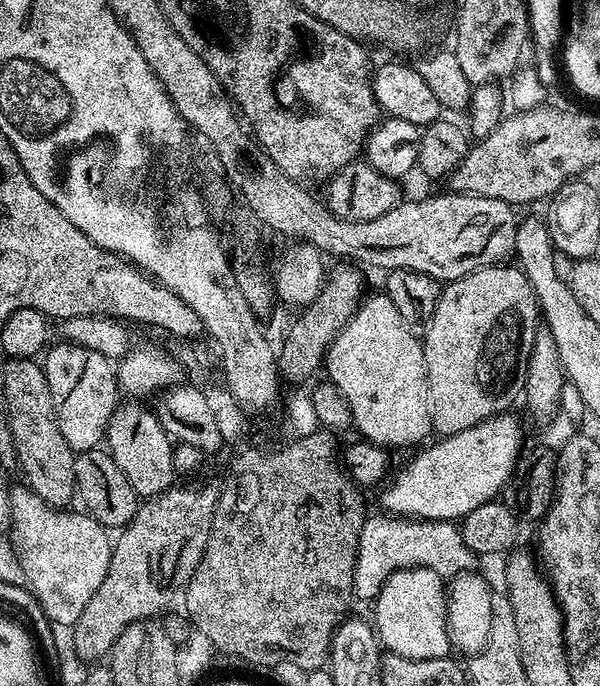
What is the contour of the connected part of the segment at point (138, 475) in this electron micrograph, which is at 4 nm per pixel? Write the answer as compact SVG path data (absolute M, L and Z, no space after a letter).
M121 403L116 411L112 414L112 421L108 423L106 433L106 448L112 451L112 464L118 470L122 470L122 474L126 474L126 482L130 482L130 486L134 486L137 497L151 498L160 496L166 489L173 487L174 469L172 467L172 450L173 441L166 433L161 424L161 417L155 412L147 412L140 404L124 404Z

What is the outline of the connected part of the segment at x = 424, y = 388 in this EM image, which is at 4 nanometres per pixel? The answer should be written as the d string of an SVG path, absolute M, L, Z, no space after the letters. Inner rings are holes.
M387 294L359 301L359 308L339 332L326 351L327 379L344 396L352 411L354 428L367 443L385 450L404 448L407 444L427 441L433 431L432 407L428 405L428 375L424 369L424 346L421 337L398 314L398 306Z

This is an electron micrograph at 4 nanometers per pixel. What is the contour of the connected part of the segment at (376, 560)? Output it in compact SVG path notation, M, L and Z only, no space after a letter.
M391 514L381 515L381 520L365 519L364 528L360 531L360 546L356 549L356 564L352 567L352 590L368 602L375 601L384 581L392 572L403 568L429 568L437 572L440 577L451 578L459 572L471 572L477 567L476 553L462 542L459 527L451 520L417 520L415 518L401 518Z

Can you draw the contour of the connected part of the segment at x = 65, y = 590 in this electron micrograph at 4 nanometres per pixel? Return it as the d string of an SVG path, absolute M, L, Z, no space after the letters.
M28 486L18 487L17 492L16 539L24 554L27 587L36 595L48 622L72 628L106 578L113 541L104 525L83 511L54 508Z

